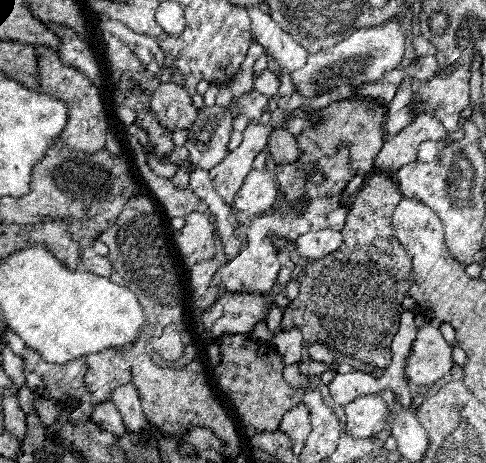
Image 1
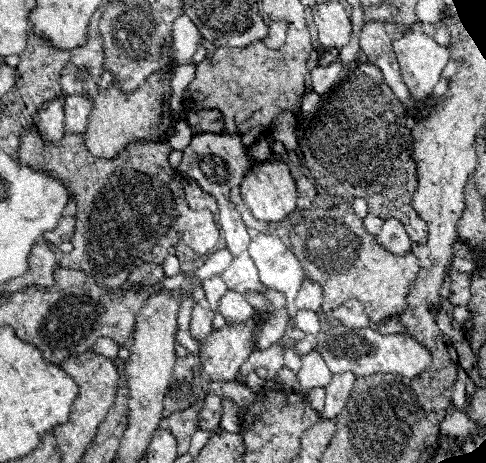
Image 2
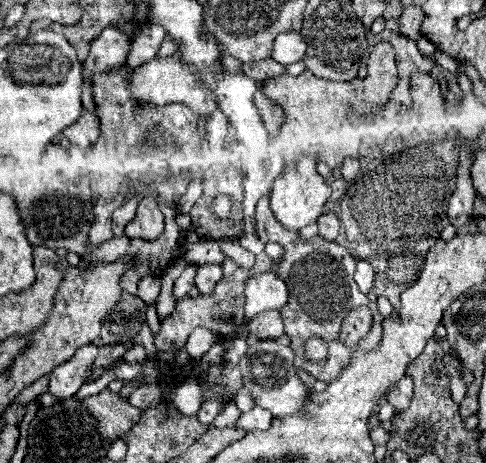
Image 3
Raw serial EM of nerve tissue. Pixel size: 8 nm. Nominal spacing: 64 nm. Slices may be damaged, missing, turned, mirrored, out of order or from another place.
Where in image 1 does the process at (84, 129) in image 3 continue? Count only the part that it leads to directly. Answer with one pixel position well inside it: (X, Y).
(101, 264)

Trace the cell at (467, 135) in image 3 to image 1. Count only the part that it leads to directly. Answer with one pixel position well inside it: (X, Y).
(431, 359)

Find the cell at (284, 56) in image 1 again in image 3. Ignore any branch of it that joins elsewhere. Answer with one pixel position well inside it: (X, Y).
(258, 420)

